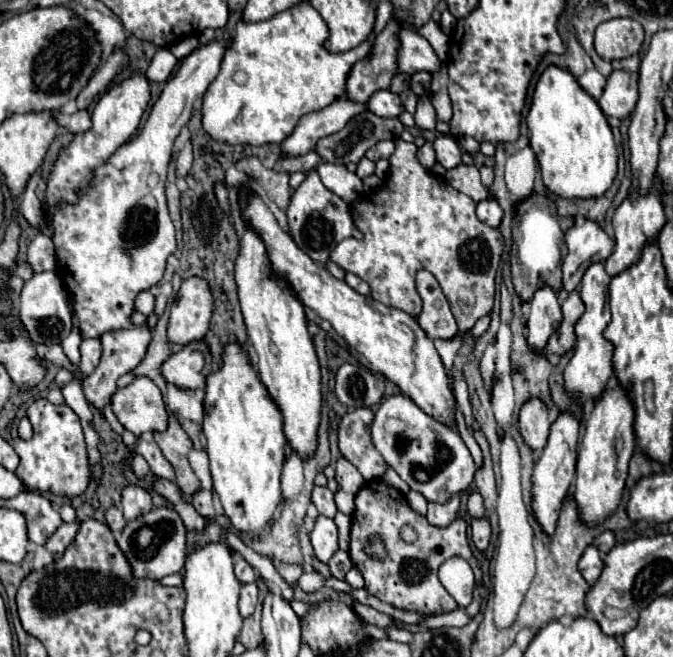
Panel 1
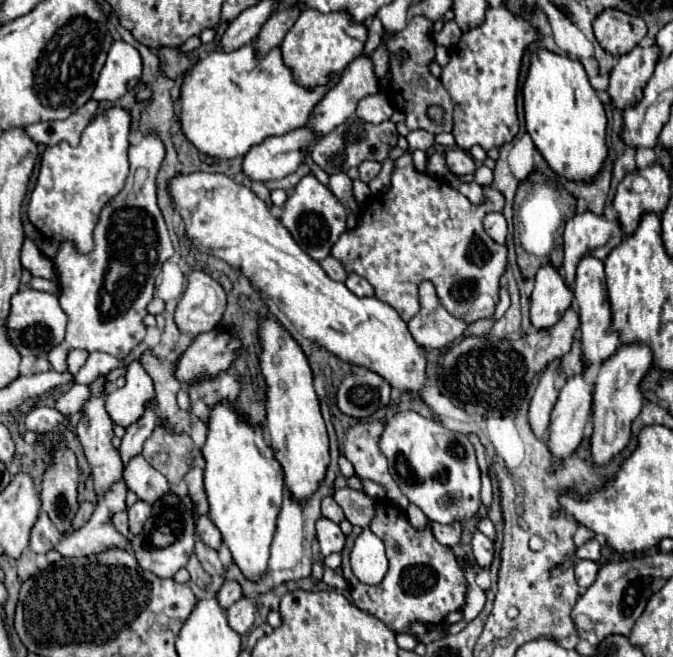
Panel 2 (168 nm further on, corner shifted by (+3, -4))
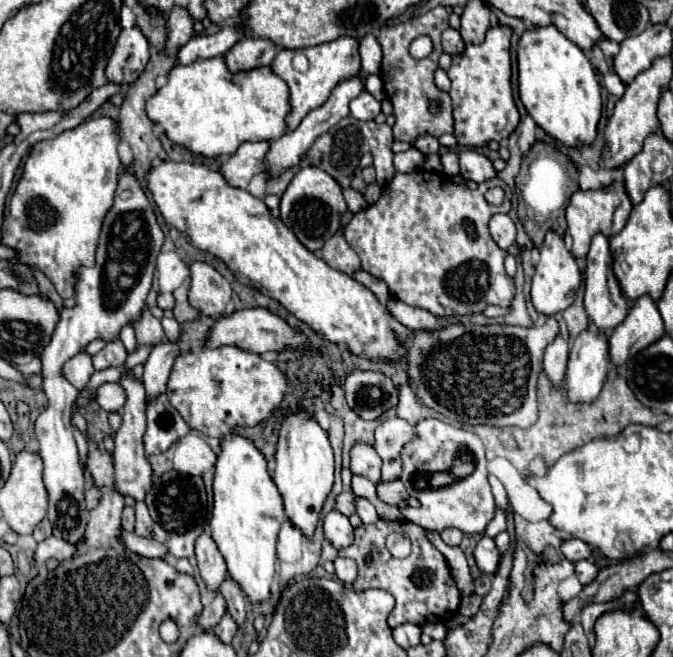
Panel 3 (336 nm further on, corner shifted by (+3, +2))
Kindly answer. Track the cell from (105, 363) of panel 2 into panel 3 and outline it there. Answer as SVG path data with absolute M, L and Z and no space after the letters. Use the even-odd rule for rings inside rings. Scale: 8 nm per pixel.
M119 339L109 341L95 357L93 357L93 367L97 371L107 369L107 367L123 367L127 359L127 351Z

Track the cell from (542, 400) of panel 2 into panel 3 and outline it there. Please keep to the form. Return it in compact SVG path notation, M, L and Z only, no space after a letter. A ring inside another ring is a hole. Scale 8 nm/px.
M557 335L555 341L545 349L545 373L553 385L563 383L569 359L569 341L563 335Z

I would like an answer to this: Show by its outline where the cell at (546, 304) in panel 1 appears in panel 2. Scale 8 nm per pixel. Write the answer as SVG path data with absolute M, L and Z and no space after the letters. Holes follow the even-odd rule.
M549 263L535 275L535 289L531 295L531 325L535 329L551 329L571 307L573 291L565 285L559 271Z

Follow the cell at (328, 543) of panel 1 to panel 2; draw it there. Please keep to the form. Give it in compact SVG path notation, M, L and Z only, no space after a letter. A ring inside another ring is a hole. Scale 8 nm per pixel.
M321 517L321 519L317 521L317 541L319 541L319 545L321 545L323 557L327 557L327 555L337 553L337 551L343 549L343 545L345 545L345 535L343 535L343 531L339 529L337 523Z

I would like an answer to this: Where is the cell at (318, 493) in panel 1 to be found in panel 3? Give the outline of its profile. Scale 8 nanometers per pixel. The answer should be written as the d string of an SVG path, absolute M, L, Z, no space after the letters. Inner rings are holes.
M345 491L337 497L337 505L335 505L337 511L341 511L343 515L353 515L355 513L355 493L353 491Z

